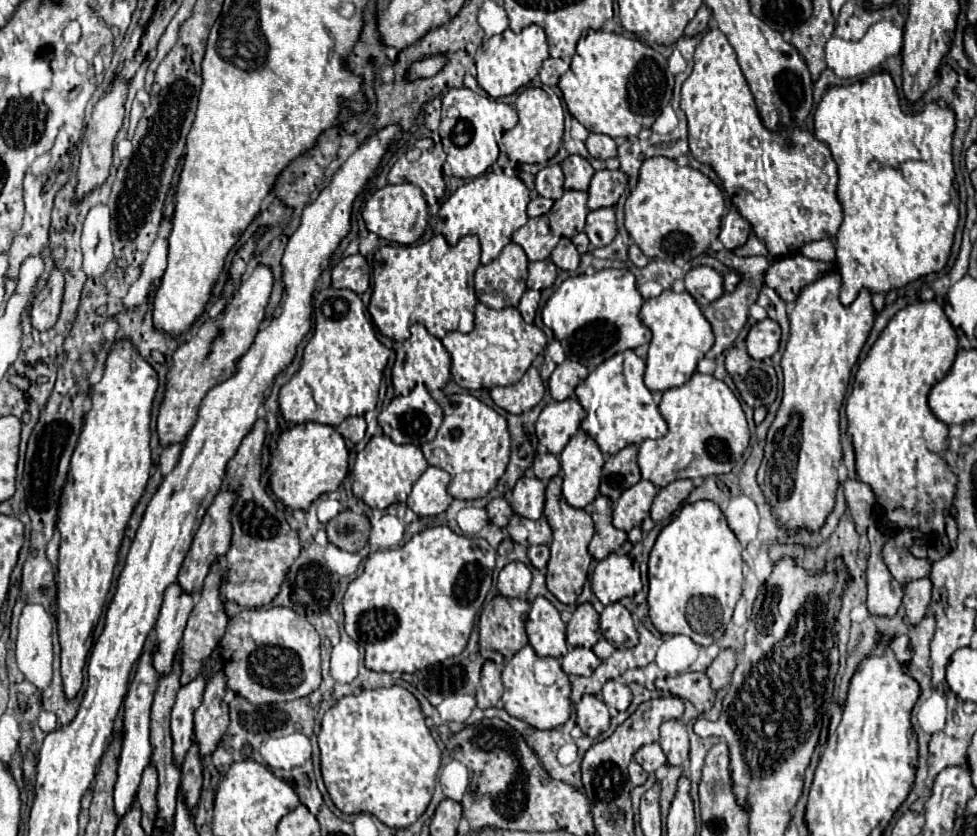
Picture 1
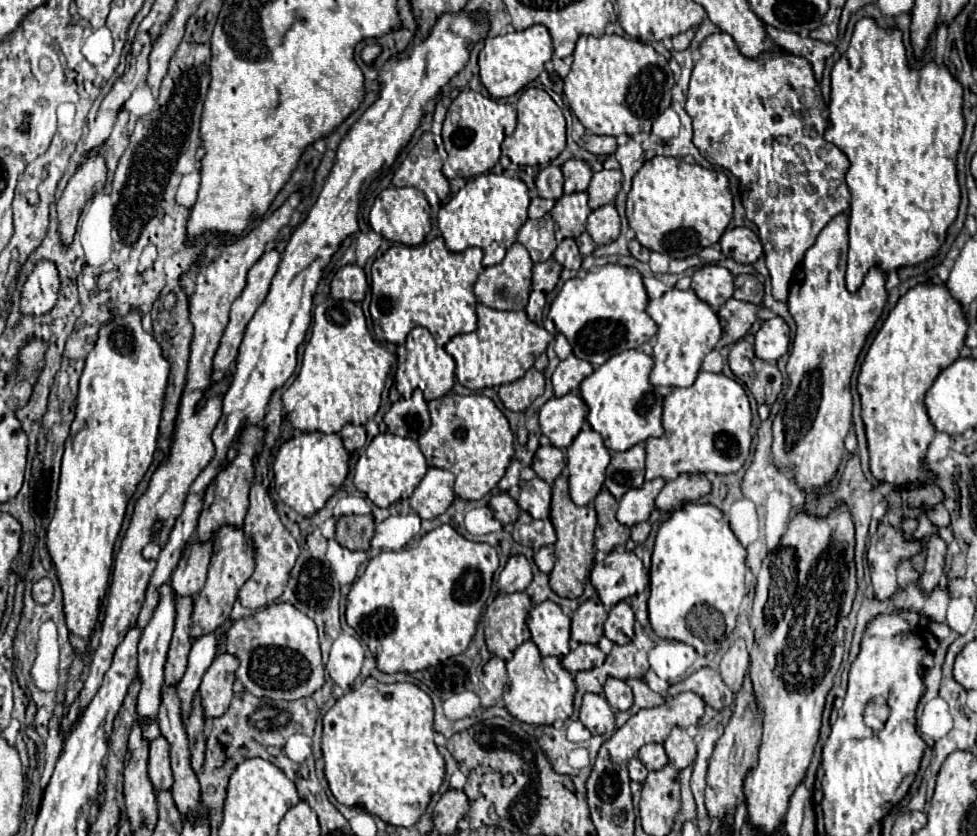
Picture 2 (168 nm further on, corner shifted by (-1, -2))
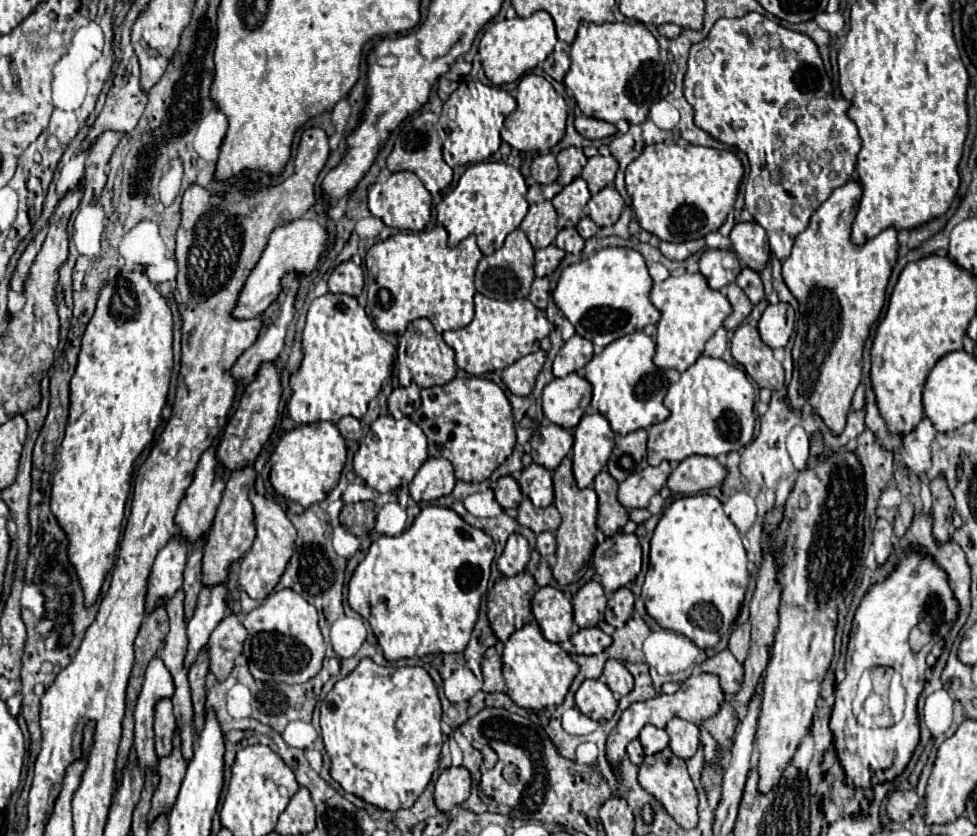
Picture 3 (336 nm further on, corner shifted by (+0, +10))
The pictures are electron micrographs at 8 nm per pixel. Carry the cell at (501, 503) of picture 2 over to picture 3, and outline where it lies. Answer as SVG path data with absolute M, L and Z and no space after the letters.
M502 476L498 482L496 482L496 488L494 488L494 496L496 496L496 502L508 510L508 508L518 508L520 502L522 502L522 492L520 492L520 486L518 482L512 478L512 476Z

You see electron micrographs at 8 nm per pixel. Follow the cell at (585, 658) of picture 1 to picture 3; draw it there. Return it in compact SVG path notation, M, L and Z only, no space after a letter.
M584 628L578 630L572 638L570 654L600 654L604 648L610 646L610 636L606 636L600 628Z

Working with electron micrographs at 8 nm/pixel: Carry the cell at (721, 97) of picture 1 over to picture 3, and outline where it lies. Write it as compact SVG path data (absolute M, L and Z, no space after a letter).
M746 14L742 18L720 18L710 34L702 40L692 44L690 48L690 58L688 58L688 70L684 76L684 98L690 102L690 106L694 108L694 124L698 128L702 128L704 132L708 132L708 136L712 136L716 142L722 142L726 146L734 146L738 150L742 150L748 160L750 160L750 176L746 182L746 210L754 216L754 220L766 230L768 240L770 240L770 250L772 254L782 262L790 256L794 238L804 232L804 228L808 228L808 220L812 218L812 212L816 212L816 208L820 208L820 204L824 204L824 200L828 200L828 196L832 196L832 192L836 188L840 188L840 184L846 184L848 180L852 180L854 170L856 170L856 154L860 152L860 138L858 138L858 130L854 126L854 122L846 116L848 110L848 102L842 98L842 94L838 92L838 88L834 88L830 84L830 78L824 70L822 58L818 54L816 44L800 32L788 30L772 20L768 20L762 14Z

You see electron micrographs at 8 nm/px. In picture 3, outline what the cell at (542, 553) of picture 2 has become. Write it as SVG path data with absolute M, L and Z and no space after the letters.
M542 532L538 534L538 544L536 544L536 550L542 554L542 556L550 556L556 552L556 538L552 532Z

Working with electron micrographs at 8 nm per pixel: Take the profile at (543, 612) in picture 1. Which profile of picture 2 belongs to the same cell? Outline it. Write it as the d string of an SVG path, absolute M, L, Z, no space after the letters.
M545 600L541 604L535 604L529 612L527 626L531 630L531 640L537 644L543 656L563 658L569 654L571 620L555 602Z

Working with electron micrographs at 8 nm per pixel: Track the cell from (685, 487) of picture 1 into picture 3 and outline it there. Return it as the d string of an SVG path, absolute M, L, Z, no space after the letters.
M688 456L668 476L668 488L676 494L698 494L700 490L718 486L726 476L724 466L710 456Z

